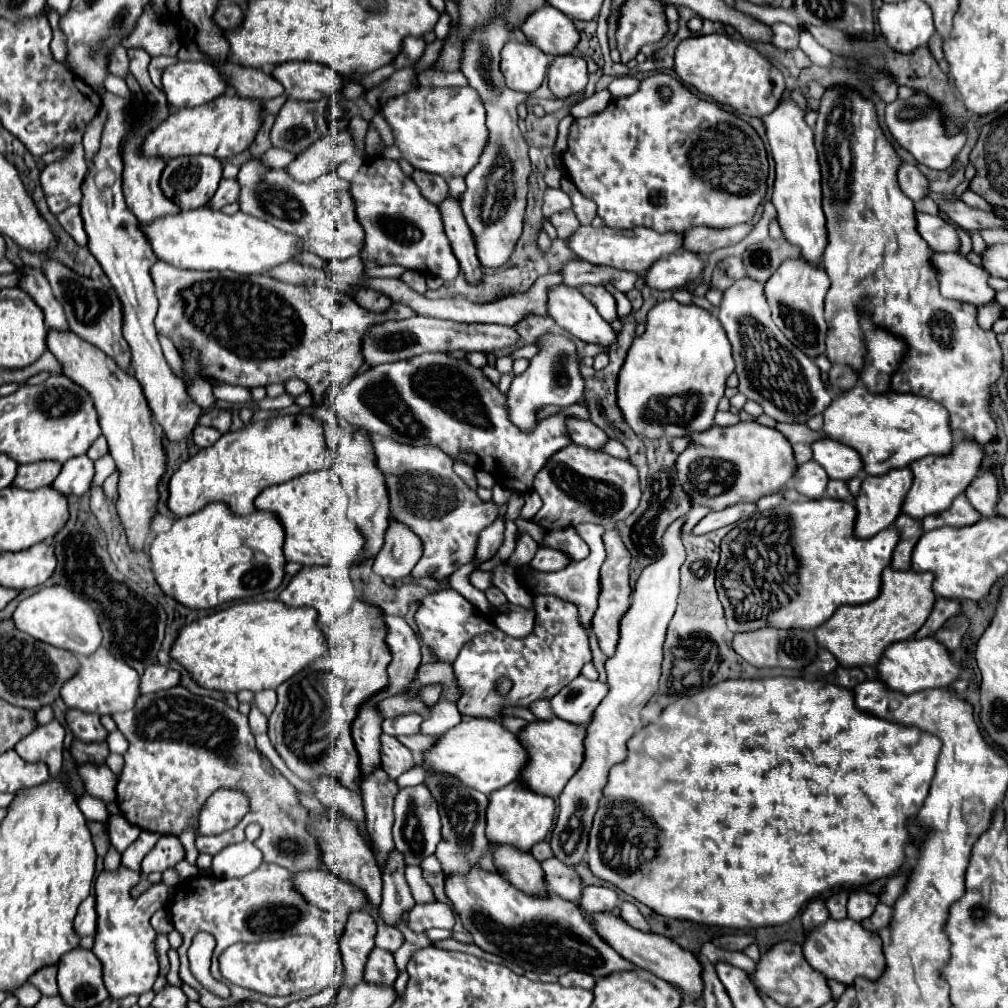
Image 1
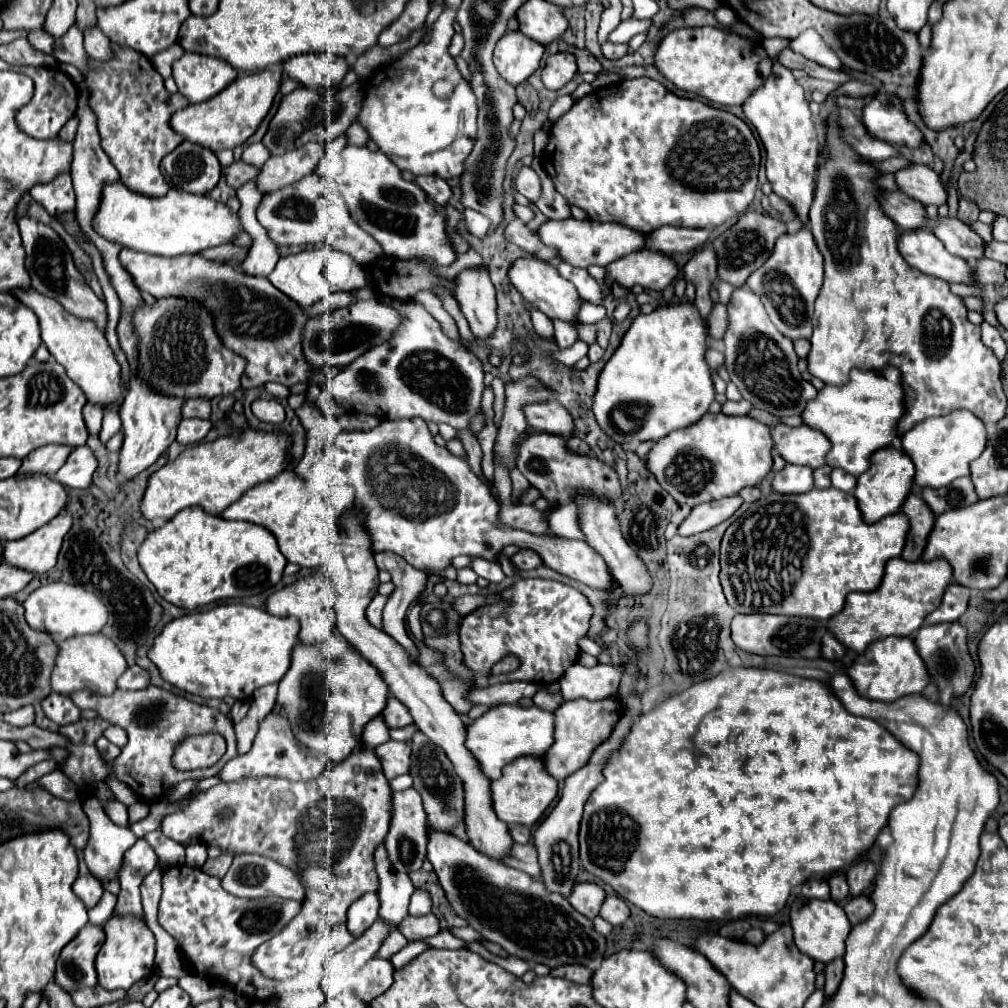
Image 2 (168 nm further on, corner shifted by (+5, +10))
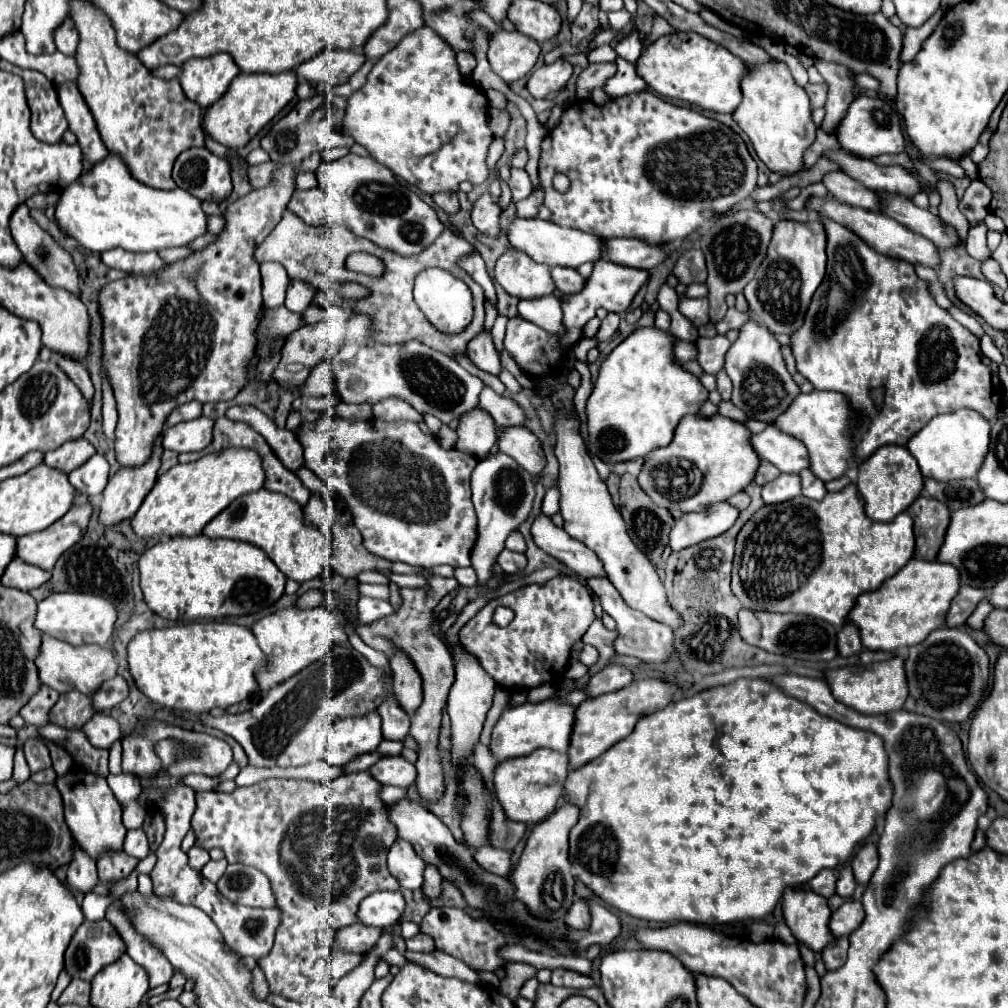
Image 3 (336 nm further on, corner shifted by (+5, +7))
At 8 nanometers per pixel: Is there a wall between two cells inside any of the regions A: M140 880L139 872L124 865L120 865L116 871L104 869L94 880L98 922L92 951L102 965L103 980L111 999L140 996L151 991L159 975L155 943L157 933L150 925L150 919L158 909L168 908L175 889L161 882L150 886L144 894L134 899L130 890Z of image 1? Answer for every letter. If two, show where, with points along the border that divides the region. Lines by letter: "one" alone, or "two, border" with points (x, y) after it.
A: one

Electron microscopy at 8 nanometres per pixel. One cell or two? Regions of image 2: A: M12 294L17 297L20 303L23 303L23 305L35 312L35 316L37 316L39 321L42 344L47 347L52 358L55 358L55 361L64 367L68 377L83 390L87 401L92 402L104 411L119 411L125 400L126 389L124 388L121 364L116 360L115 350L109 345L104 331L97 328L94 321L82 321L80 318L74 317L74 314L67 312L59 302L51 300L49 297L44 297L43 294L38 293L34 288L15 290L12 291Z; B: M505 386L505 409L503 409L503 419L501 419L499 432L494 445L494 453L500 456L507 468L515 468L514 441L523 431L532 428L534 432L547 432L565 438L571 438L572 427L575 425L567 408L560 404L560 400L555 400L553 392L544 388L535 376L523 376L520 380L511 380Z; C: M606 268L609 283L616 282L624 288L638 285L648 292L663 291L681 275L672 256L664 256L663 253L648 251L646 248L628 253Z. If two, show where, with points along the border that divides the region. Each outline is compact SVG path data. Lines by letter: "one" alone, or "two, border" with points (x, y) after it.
A: one
B: two, border (553, 398), (529, 402), (523, 408), (523, 415), (528, 427)
C: one

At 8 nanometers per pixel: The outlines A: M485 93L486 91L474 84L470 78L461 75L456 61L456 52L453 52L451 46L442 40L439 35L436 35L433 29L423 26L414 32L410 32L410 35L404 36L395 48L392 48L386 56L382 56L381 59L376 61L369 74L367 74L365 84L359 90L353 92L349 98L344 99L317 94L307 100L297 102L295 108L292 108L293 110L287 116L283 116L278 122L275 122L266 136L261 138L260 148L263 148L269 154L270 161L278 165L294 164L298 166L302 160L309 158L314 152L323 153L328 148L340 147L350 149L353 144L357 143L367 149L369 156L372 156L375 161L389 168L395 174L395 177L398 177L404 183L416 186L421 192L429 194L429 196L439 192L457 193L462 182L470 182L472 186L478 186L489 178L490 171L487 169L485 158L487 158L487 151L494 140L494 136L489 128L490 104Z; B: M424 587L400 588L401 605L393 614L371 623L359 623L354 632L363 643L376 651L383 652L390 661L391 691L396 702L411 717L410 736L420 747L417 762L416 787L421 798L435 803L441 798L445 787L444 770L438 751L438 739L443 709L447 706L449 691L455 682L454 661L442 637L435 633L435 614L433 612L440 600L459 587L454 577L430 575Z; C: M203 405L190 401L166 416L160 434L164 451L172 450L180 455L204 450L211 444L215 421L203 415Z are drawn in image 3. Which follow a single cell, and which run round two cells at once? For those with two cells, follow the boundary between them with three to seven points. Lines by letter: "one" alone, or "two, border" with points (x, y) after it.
A: two, border (346, 99), (339, 130), (355, 142)
B: two, border (390, 660), (401, 651), (410, 659), (420, 677), (421, 702), (410, 715)
C: two, border (202, 415), (183, 421), (164, 427)

